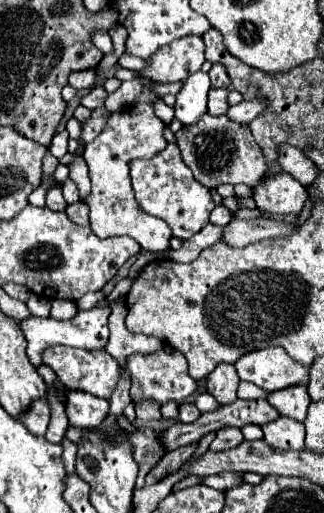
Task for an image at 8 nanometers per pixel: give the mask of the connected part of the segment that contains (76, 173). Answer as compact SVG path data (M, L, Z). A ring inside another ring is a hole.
M78 154L78 158L68 164L68 170L70 170L68 178L76 184L80 198L86 198L90 194L90 178L88 178L88 166L86 166L82 154Z

